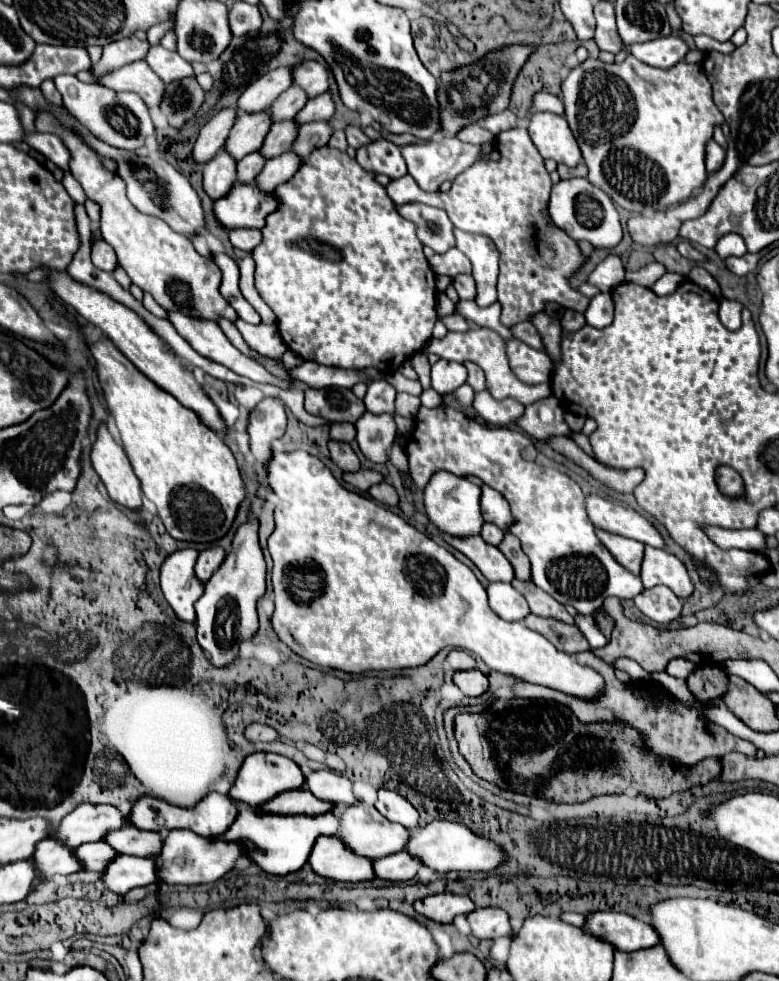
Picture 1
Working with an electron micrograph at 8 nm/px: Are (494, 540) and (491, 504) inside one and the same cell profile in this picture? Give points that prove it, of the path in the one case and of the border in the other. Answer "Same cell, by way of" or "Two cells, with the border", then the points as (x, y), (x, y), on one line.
Two cells, with the border (484, 523), (490, 522), (491, 524), (495, 524), (495, 526), (498, 526), (503, 532), (506, 533)

